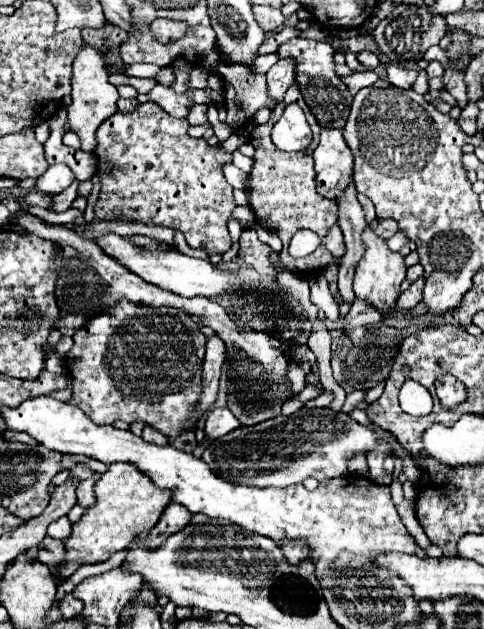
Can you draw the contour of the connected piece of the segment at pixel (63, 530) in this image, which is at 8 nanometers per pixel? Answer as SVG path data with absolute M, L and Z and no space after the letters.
M61 517L61 519L53 521L53 523L49 525L47 535L53 537L53 539L59 539L59 541L65 541L67 535L71 535L71 521L69 521L67 517Z

